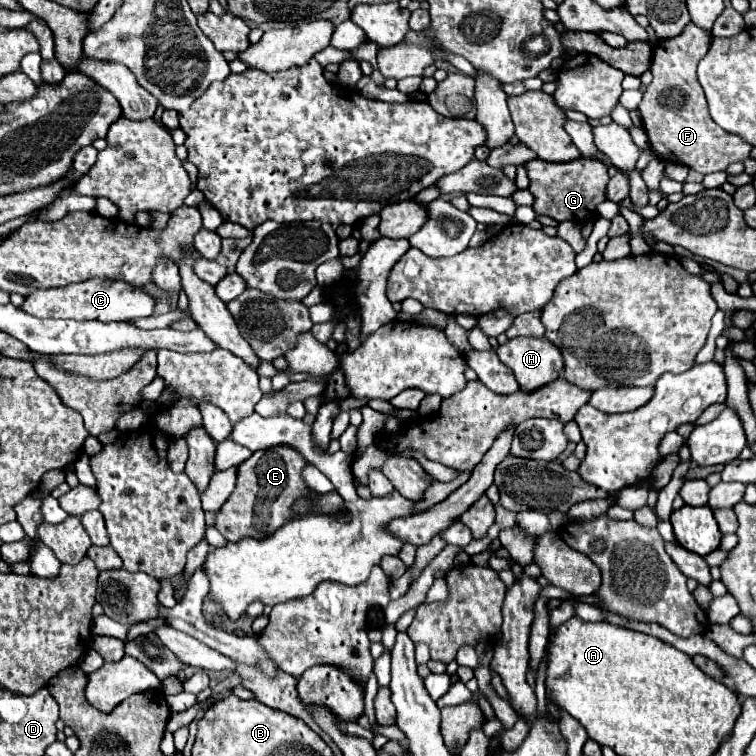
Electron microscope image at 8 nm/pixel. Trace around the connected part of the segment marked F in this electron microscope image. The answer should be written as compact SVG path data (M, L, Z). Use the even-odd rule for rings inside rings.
M689 23L685 31L673 39L658 41L653 51L651 73L653 81L645 89L639 105L643 129L657 159L667 163L681 163L699 173L725 171L735 161L745 161L751 145L743 137L727 133L711 121L705 93L697 81L697 63L711 45L711 33Z

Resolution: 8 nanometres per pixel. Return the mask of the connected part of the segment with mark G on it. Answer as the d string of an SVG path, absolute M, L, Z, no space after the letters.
M533 159L525 163L529 175L529 191L535 197L533 209L539 215L553 217L555 221L575 221L583 223L587 217L595 215L595 207L605 201L605 187L609 181L607 167L601 161L593 159L577 159L569 163L547 163L541 159Z

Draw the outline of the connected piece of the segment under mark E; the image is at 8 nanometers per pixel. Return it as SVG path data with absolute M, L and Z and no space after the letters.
M273 447L271 451L255 451L247 461L239 465L237 487L231 497L223 505L217 515L215 527L229 541L241 541L243 537L263 539L275 533L275 529L283 527L291 521L291 505L299 501L299 497L317 497L301 477L305 459L291 447Z

